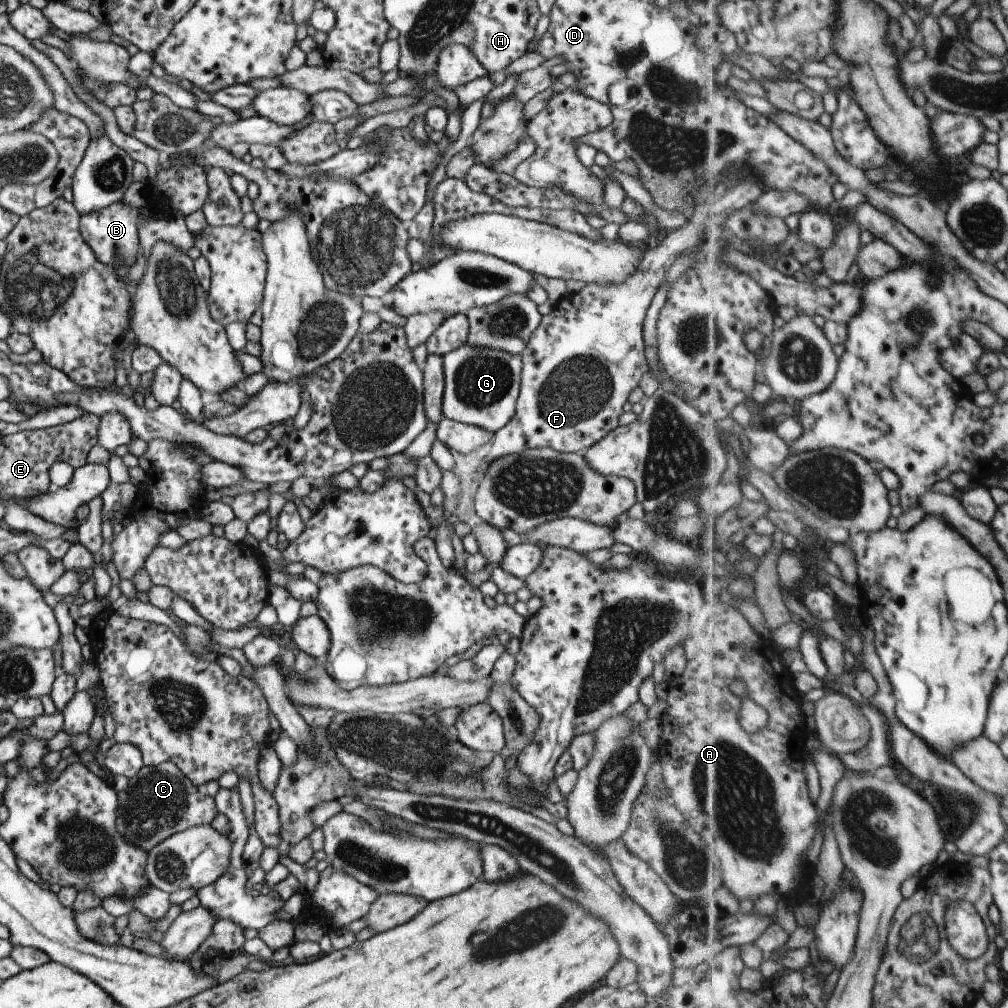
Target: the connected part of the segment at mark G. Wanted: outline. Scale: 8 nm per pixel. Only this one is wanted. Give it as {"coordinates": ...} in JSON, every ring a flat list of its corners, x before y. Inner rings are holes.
{"coordinates":[[464,344,445,354,442,360,445,378,442,400,444,417,488,430,493,435,512,420,521,387,521,354]]}

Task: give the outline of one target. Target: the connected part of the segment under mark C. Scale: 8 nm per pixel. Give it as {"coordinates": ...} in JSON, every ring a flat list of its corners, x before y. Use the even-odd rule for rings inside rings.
{"coordinates":[[171,762,152,767,143,765,138,774,128,780,128,787,118,795,116,830,120,836,149,853,160,842,194,826,210,825,218,816,214,797,202,790]]}

